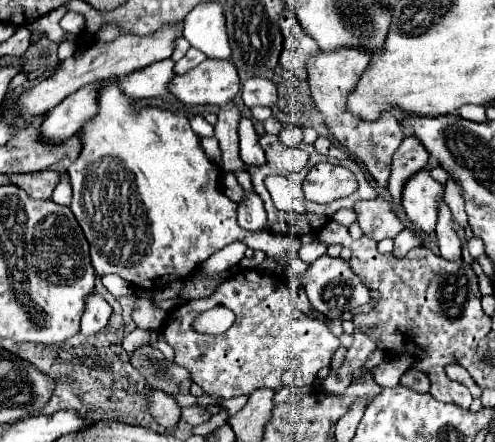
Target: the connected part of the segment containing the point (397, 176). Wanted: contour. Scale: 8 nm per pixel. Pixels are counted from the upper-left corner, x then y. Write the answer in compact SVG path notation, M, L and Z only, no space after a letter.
M412 135L406 137L392 157L392 173L388 181L388 191L394 201L402 199L402 187L406 179L418 173L420 169L428 167L428 163L430 163L430 153L424 149L424 145Z

